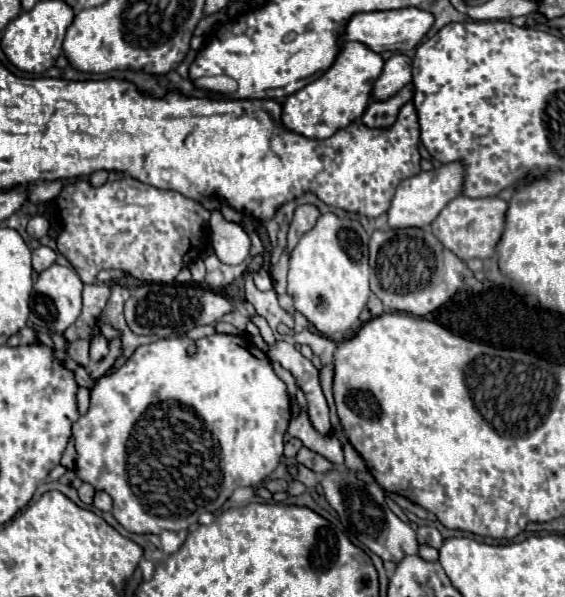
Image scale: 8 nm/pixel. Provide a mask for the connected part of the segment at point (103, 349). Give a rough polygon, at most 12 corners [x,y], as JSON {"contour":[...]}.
{"contour":[[102,334],[92,338],[91,362],[97,364],[108,354],[109,343]]}

